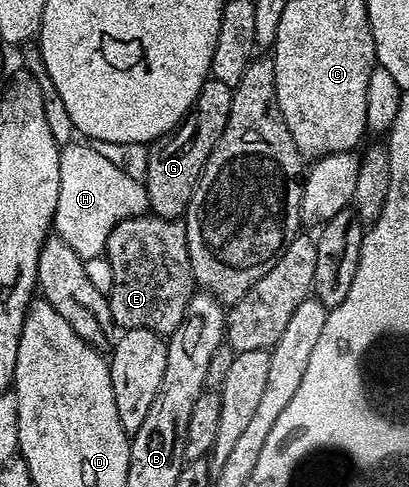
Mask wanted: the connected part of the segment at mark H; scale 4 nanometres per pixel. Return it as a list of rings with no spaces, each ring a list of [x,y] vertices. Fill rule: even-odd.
[[[74,141],[61,147],[59,157],[59,201],[53,214],[52,230],[60,236],[83,260],[104,256],[107,237],[111,229],[124,219],[144,215],[149,211],[149,198],[142,181],[127,177],[118,166],[111,165],[106,157],[89,147],[88,142]]]

